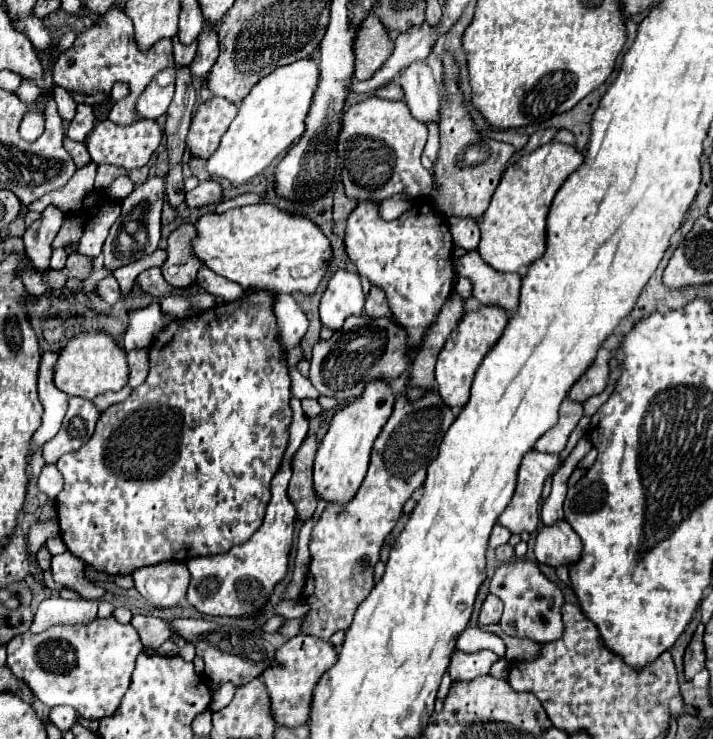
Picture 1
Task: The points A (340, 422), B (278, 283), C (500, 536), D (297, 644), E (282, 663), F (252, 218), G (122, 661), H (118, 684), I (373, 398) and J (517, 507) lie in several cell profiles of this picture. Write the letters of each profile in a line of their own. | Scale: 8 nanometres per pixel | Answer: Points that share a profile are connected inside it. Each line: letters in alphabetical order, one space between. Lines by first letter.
A I
B F
C
D E
G H
J

